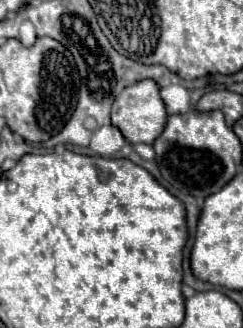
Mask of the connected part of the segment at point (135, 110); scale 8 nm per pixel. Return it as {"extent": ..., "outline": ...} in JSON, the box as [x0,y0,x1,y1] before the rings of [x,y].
{"extent":[111,79,167,145],"outline":[[[151,79],[139,81],[131,87],[125,87],[115,103],[113,103],[113,111],[111,111],[111,121],[113,125],[125,135],[125,139],[129,143],[147,143],[153,145],[153,141],[157,139],[157,135],[161,135],[161,131],[165,129],[165,119],[167,119],[167,111],[165,111],[165,103],[159,95],[159,85],[153,83]]]}

